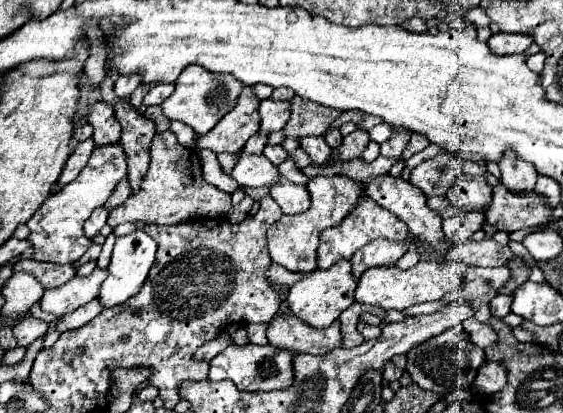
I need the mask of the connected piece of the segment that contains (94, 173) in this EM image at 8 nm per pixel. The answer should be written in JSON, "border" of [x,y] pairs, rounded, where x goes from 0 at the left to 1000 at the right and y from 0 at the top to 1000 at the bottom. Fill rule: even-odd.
{"border":[[[217,344],[174,354],[163,368],[153,407],[146,407],[146,416],[139,421],[139,431],[117,446],[107,465],[99,465],[99,475],[89,475],[46,538],[46,547],[53,552],[50,581],[60,596],[60,630],[96,634],[96,639],[135,634],[163,591],[163,581],[149,576],[146,567],[149,533],[171,504],[188,494],[188,484],[206,460],[210,441],[224,431],[224,421],[227,421],[227,397],[224,397],[224,368],[220,368]]]}

